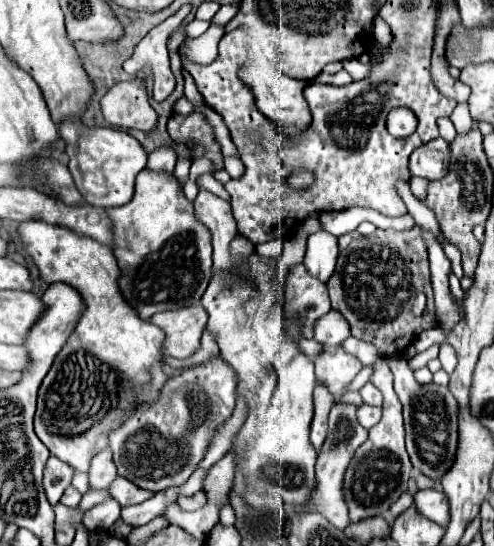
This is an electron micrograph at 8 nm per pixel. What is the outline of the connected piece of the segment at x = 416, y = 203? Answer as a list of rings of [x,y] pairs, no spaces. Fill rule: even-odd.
[[[399,181],[399,183],[397,183],[397,189],[399,189],[399,195],[403,197],[403,201],[405,201],[409,213],[413,215],[415,223],[421,225],[425,231],[429,231],[439,243],[443,243],[443,235],[441,235],[441,231],[439,231],[439,225],[437,225],[435,213],[433,213],[431,209],[427,209],[419,199],[415,199],[415,195],[413,195],[411,189],[409,189],[409,183]]]

